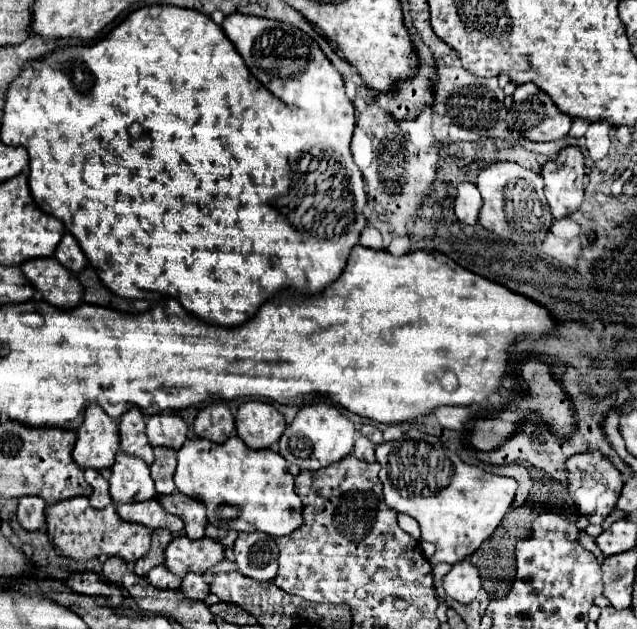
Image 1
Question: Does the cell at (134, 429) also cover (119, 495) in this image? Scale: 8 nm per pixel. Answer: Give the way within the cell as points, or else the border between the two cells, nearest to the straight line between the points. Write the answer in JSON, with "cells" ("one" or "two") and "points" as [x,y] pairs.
{"cells":"two","points":[[120,450],[123,450],[125,453],[130,453],[132,456],[139,457],[140,460],[143,460],[149,466]]}

